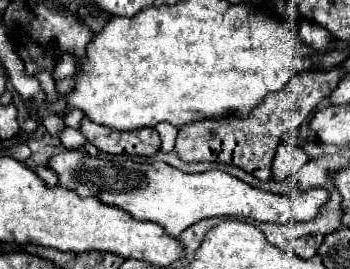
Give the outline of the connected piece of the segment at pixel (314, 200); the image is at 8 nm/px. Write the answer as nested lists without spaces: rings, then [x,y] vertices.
[[[63,150],[49,158],[47,166],[57,174],[57,186],[69,188],[79,196],[95,196],[103,204],[117,206],[137,220],[153,220],[165,226],[171,236],[179,236],[191,224],[211,216],[251,218],[257,222],[287,224],[293,220],[313,220],[327,202],[323,188],[295,196],[263,192],[247,182],[223,172],[207,170],[189,174],[165,162],[135,162],[131,156],[89,156],[83,150]]]

